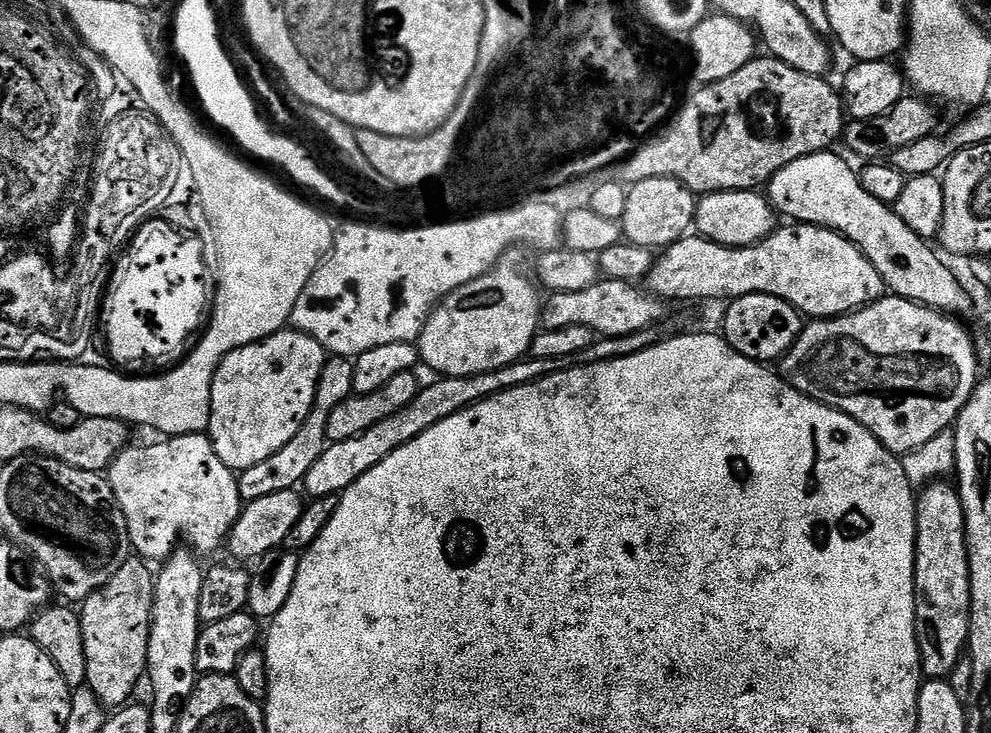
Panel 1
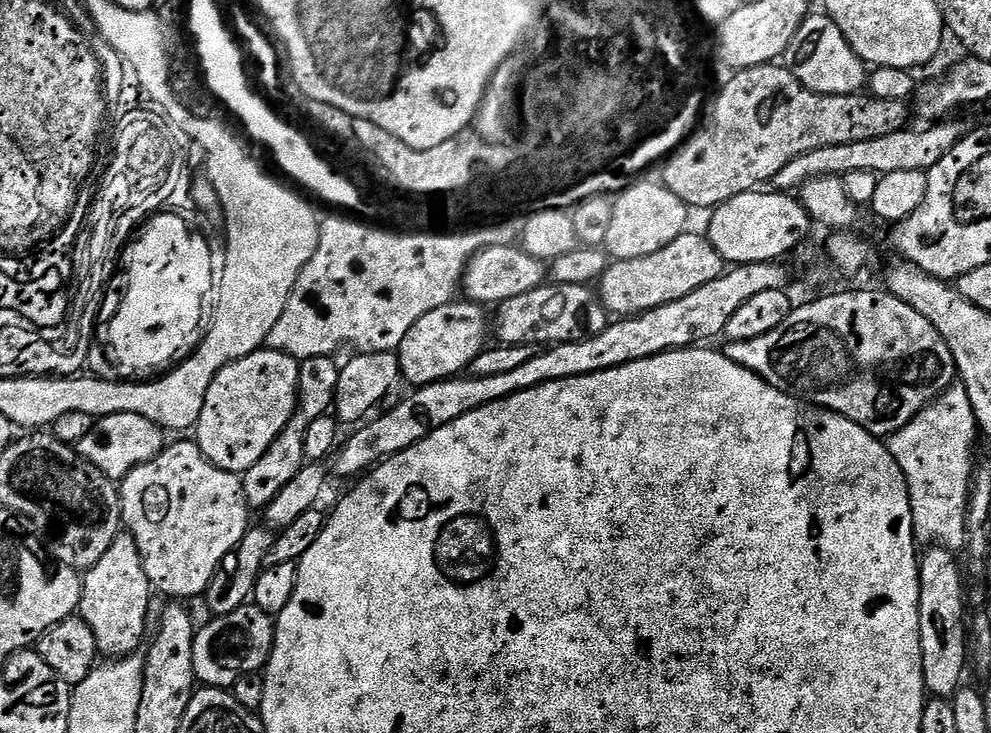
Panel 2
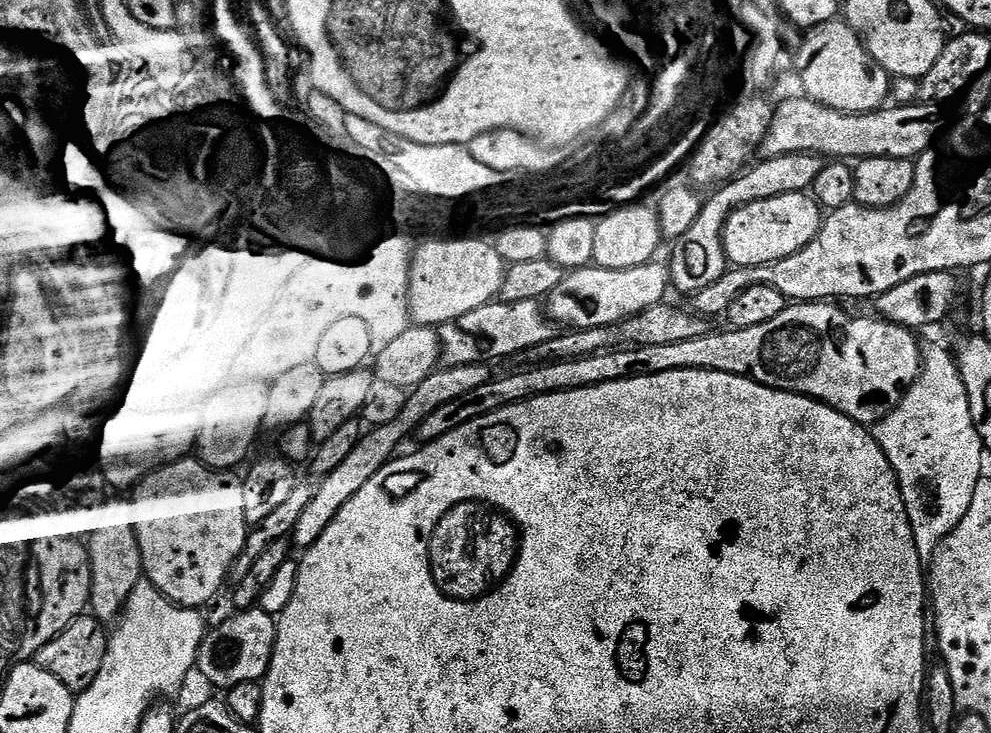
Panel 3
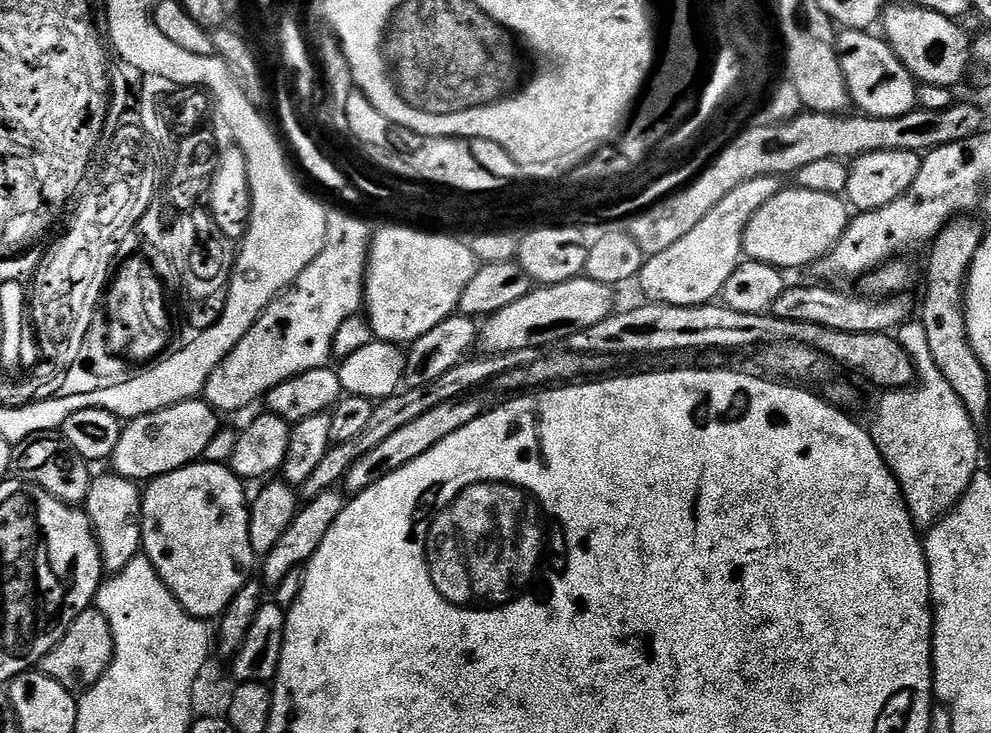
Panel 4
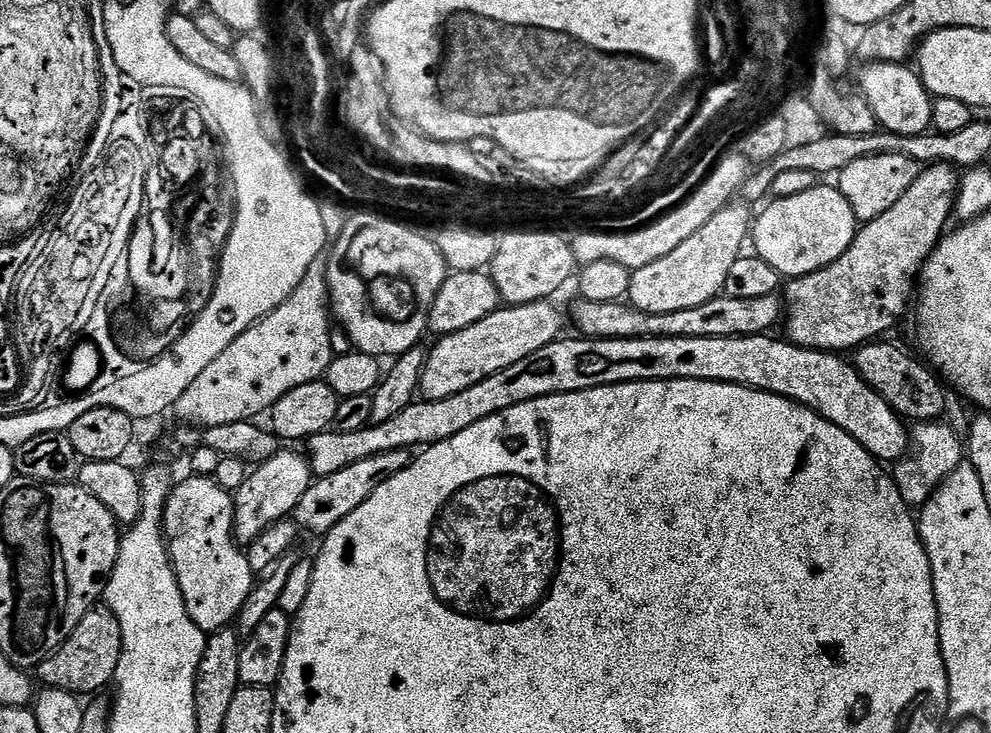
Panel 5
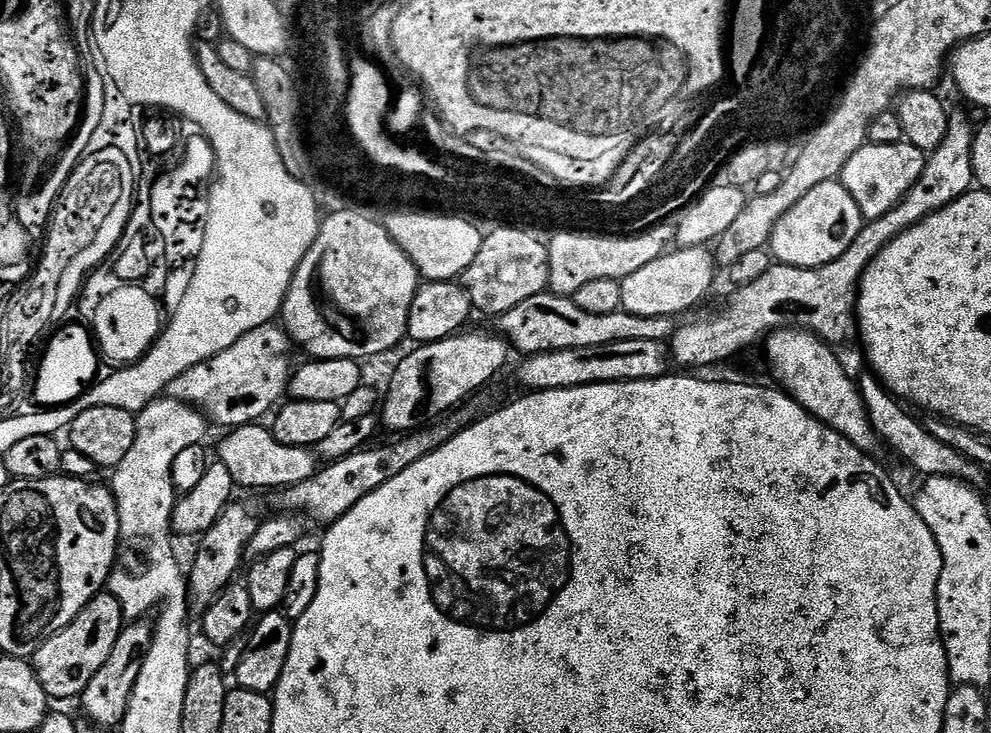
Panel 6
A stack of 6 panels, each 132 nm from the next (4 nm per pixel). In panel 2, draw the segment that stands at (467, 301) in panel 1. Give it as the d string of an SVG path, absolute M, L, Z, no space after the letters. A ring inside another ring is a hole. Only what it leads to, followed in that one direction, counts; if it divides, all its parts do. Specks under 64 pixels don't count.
M453 302L446 306L438 306L438 310L430 310L430 314L422 314L422 318L418 318L418 322L414 322L414 326L410 326L410 334L406 334L406 338L402 338L398 349L400 375L405 381L409 380L412 386L433 384L439 380L450 380L453 376L461 375L465 370L471 369L472 364L478 358L478 354L484 351L489 343L489 313L487 316L484 313L487 311L479 304L463 303Z

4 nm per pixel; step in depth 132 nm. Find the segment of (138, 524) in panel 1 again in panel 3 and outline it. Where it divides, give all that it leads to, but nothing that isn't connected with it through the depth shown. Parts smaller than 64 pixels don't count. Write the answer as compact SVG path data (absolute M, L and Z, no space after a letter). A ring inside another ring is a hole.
M185 458L183 460L175 460L172 464L167 464L165 468L157 468L155 472L144 477L139 484L135 485L134 493L131 501L134 504L134 522L136 523L138 546L141 548L141 562L144 564L143 575L152 585L159 590L166 599L172 600L175 604L180 604L184 608L203 609L203 604L208 604L220 592L220 587L224 584L224 579L229 579L232 571L232 565L236 559L244 553L244 543L248 537L250 526L246 522L246 513L244 507L244 499L242 498L242 490L244 489L244 481L237 473L232 470L217 470L215 468L207 468L205 464L200 463L196 458Z

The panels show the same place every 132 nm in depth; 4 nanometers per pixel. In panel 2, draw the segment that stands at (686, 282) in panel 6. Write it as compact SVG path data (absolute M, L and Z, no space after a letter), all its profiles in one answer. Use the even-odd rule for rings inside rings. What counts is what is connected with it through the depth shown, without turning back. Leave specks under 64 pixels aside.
M946 118L933 123L925 132L904 132L898 130L894 134L885 134L882 138L866 138L866 142L846 142L846 146L824 146L822 150L810 150L810 154L802 154L782 170L778 170L774 181L779 191L788 194L799 190L809 180L834 176L842 178L850 174L850 170L866 170L875 172L877 177L894 174L894 170L918 170L927 172L950 152L960 139L965 136L966 126L956 118ZM793 188L793 189L792 189Z

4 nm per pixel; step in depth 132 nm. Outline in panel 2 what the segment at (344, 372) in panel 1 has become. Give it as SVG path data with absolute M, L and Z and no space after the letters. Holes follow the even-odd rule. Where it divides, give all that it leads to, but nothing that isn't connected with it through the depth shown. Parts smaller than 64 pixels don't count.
M332 356L306 358L300 361L296 409L290 422L286 422L282 434L278 434L278 438L274 438L274 446L270 446L270 450L266 450L266 454L262 454L262 458L258 458L258 462L254 462L254 466L250 466L250 470L243 473L244 497L249 509L267 508L270 502L274 502L274 498L278 498L279 492L290 483L290 478L294 478L294 474L298 474L298 470L304 468L306 430L310 430L310 425L318 422L318 418L329 415L330 409L336 402L341 365L335 364L334 361Z

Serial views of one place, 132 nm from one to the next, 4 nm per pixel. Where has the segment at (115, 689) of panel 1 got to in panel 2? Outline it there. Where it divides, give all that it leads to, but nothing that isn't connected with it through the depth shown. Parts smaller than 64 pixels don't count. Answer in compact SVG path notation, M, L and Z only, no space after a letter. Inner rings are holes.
M122 532L116 536L113 546L106 550L106 554L82 576L78 615L86 622L86 626L90 626L90 630L94 630L94 638L98 642L98 650L101 654L108 658L119 658L141 651L145 643L144 631L148 628L148 607L152 604L152 596L154 597L154 589L146 578L146 570L138 546L131 535Z

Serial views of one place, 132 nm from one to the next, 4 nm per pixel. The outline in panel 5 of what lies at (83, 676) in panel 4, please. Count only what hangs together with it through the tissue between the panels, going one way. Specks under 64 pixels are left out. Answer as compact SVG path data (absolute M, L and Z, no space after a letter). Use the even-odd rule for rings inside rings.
M94 606L74 626L63 644L46 657L38 666L41 685L44 688L57 688L63 692L81 694L96 692L113 683L120 657L120 627L114 614L106 606Z

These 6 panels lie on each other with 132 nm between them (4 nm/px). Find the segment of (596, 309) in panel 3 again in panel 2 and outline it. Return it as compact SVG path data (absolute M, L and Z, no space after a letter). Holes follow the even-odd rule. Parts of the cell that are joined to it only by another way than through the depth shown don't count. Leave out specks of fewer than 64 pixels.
M685 230L670 246L662 246L662 250L654 250L654 254L646 254L642 258L629 260L612 260L598 281L598 299L616 318L637 316L646 310L654 310L654 306L666 306L666 302L678 302L678 298L686 298L698 290L698 286L706 286L706 282L714 282L726 271L726 262L714 250L714 246L703 235L693 230Z

